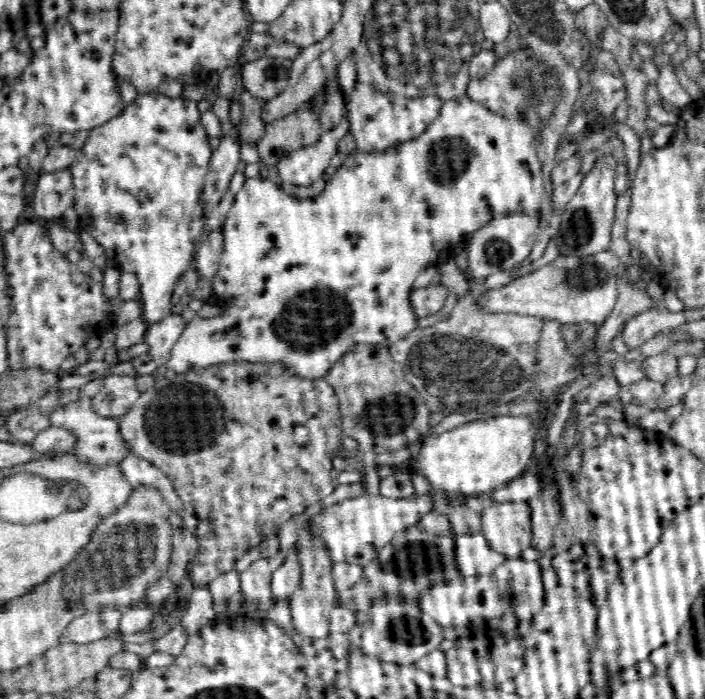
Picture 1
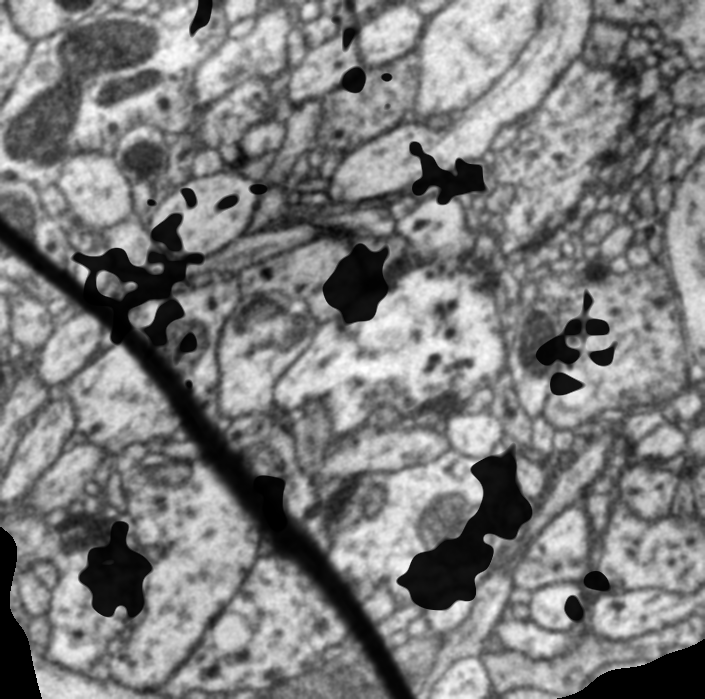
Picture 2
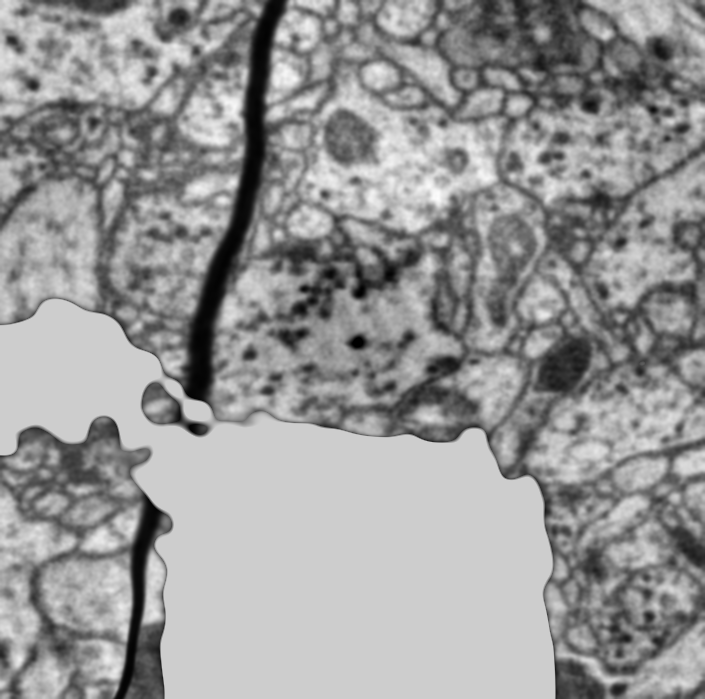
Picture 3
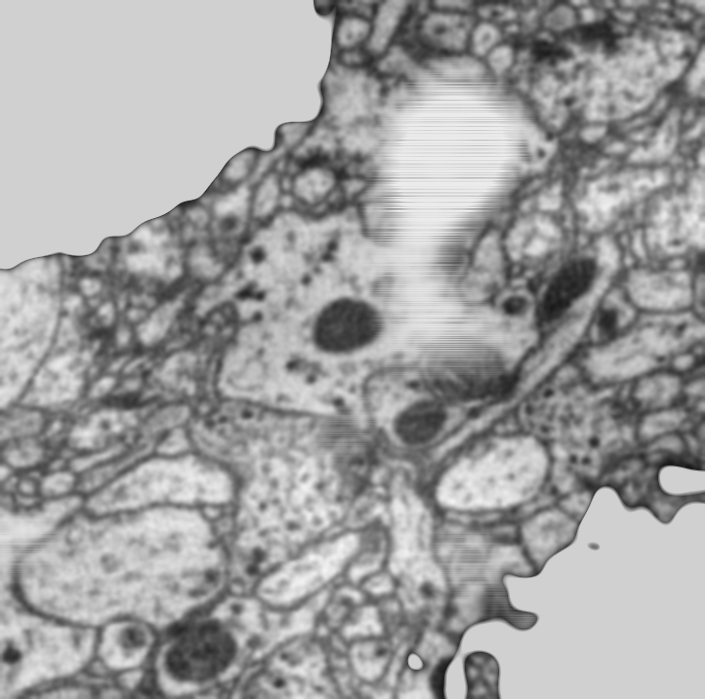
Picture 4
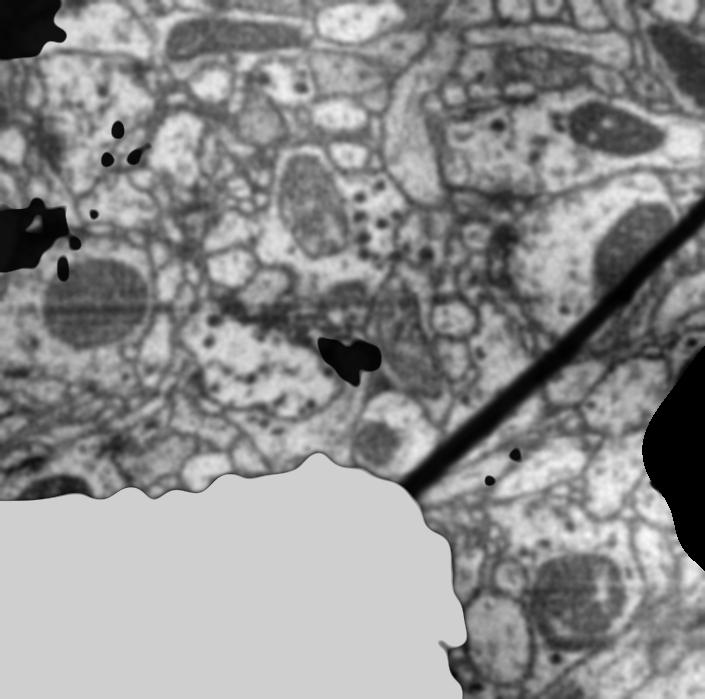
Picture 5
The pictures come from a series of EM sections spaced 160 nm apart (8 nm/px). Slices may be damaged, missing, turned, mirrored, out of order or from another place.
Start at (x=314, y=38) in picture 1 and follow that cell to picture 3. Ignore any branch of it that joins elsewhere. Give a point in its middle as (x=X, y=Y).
(x=380, y=77)

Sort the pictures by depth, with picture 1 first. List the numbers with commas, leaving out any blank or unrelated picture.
1, 4, 3, 2, 5

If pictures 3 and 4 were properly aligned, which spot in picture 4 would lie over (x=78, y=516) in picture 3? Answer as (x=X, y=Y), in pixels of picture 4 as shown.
(x=66, y=507)

